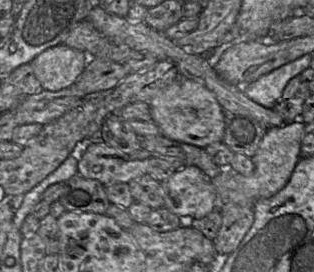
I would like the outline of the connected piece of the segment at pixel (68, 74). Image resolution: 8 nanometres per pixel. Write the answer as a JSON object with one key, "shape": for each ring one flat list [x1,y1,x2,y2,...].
{"shape":[[60,43,41,52,29,64,43,90,59,91,75,83,89,58,85,52]]}

